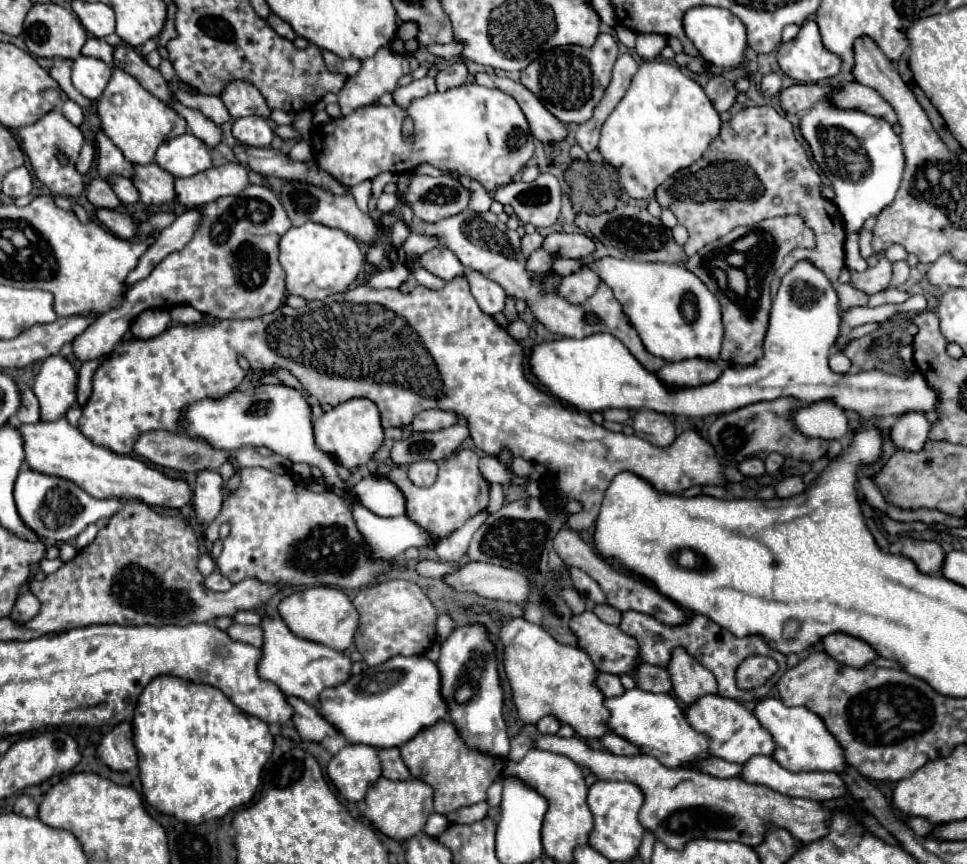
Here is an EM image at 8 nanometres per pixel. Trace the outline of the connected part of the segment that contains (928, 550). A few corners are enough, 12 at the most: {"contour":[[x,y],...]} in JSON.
{"contour":[[902,537],[890,553],[908,557],[926,575],[940,575],[944,551],[934,541]]}

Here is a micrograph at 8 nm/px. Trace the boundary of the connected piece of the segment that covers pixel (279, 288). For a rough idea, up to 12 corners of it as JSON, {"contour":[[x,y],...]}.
{"contour":[[274,191],[208,203],[170,253],[72,341],[108,355],[146,309],[254,319],[284,303]]}

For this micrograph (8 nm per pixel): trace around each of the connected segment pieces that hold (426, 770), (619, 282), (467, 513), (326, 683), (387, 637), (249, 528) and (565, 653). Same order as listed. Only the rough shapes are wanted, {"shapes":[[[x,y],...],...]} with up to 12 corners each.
{"shapes":[[[450,719],[404,743],[434,811],[486,801],[502,757],[470,749]],[[556,257],[604,279],[648,353],[720,361],[720,303],[676,263]],[[474,451],[440,463],[432,487],[404,467],[380,467],[406,497],[408,517],[432,541],[488,505]],[[264,617],[258,675],[318,705],[352,661]],[[382,581],[352,599],[366,665],[422,655],[436,609],[420,585]],[[242,469],[224,489],[232,583],[370,585],[342,497]],[[522,617],[504,669],[518,715],[552,715],[584,739],[612,733],[584,651]]]}

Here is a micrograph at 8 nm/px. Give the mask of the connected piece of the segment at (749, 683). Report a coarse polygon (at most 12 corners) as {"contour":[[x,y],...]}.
{"contour":[[750,655],[736,671],[738,689],[762,687],[776,671],[772,657]]}

